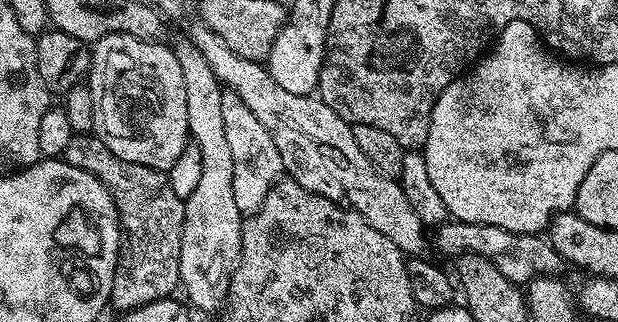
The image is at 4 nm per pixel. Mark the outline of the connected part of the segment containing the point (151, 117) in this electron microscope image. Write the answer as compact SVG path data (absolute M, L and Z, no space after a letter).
M109 35L100 39L92 47L88 82L90 84L90 92L92 93L94 131L98 138L104 141L104 145L108 145L108 149L112 153L116 153L116 157L120 157L124 161L169 173L172 165L176 165L176 157L180 157L180 153L184 153L187 143L191 142L191 137L188 129L188 97L184 97L184 73L180 73L180 61L175 57L173 50L169 46L165 47L164 44L165 42L162 41L149 43L131 35Z

